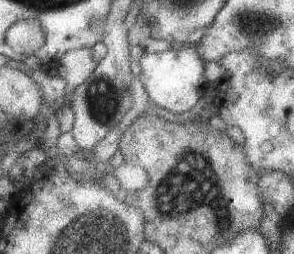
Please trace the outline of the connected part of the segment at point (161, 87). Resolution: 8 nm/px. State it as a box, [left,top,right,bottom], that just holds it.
[140,46,209,114]

